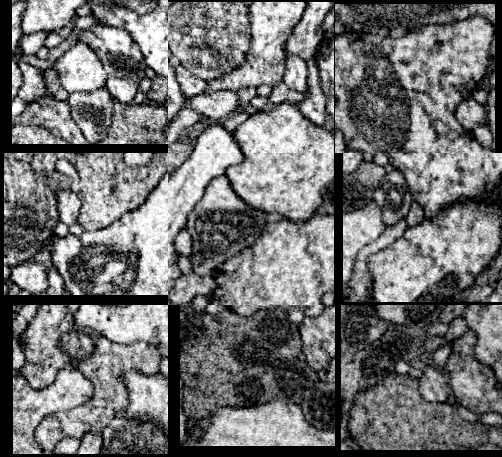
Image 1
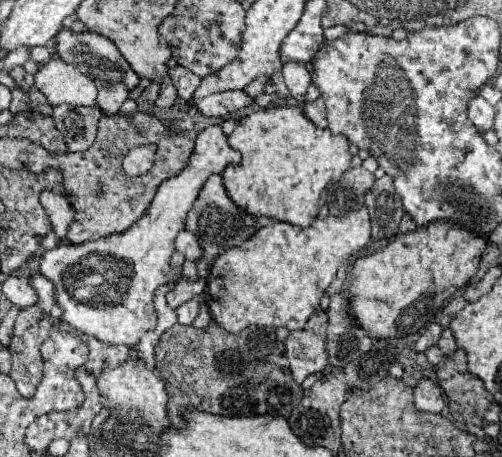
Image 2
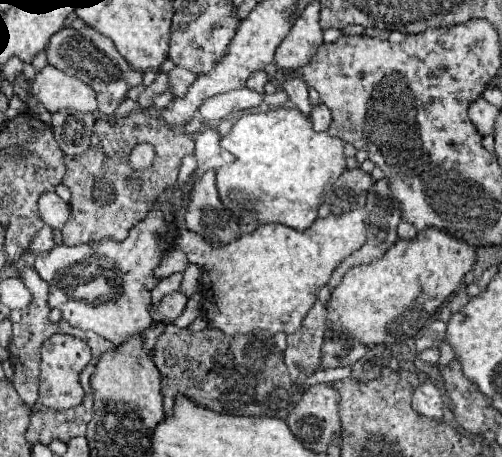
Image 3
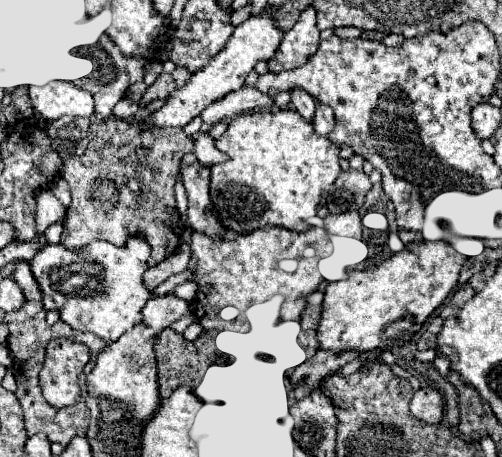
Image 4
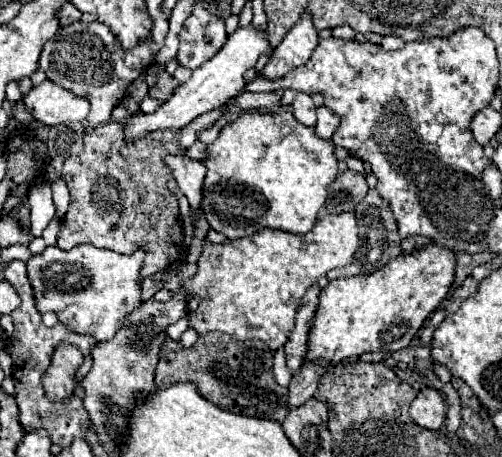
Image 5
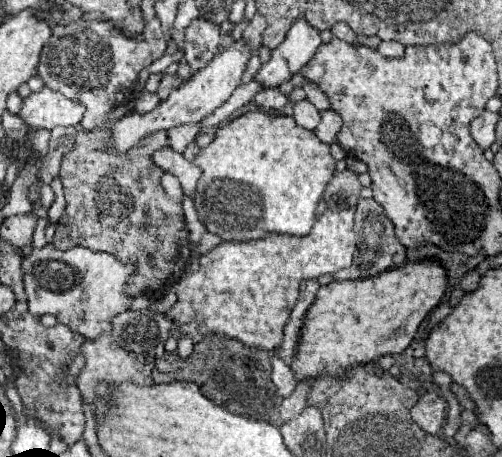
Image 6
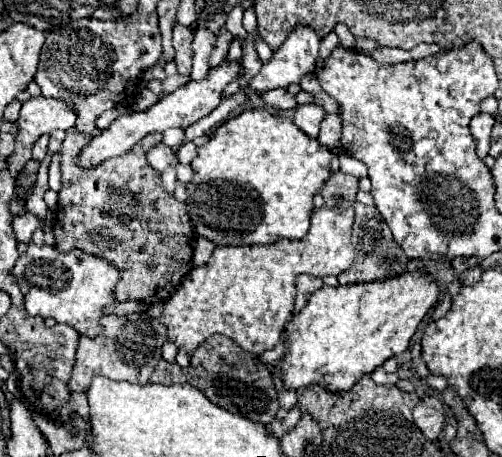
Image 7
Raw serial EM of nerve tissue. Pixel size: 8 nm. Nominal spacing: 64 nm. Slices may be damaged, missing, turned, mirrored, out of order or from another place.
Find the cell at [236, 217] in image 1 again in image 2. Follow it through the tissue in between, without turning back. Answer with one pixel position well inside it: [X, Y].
[220, 226]

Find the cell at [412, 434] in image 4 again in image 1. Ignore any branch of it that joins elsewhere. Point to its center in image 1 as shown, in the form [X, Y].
[392, 422]

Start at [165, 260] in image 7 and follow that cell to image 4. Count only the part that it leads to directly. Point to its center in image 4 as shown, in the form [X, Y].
[115, 196]

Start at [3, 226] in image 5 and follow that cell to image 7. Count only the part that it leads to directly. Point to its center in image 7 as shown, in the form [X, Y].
[24, 226]

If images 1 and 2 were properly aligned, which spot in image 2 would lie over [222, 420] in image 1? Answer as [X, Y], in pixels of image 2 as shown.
[210, 432]

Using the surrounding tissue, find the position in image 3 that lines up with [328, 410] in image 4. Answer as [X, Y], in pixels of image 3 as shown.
[328, 410]

